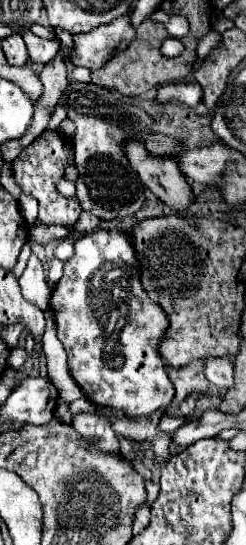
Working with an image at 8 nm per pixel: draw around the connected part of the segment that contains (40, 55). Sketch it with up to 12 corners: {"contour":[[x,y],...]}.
{"contour":[[24,34],[30,62],[50,62],[60,42]]}

